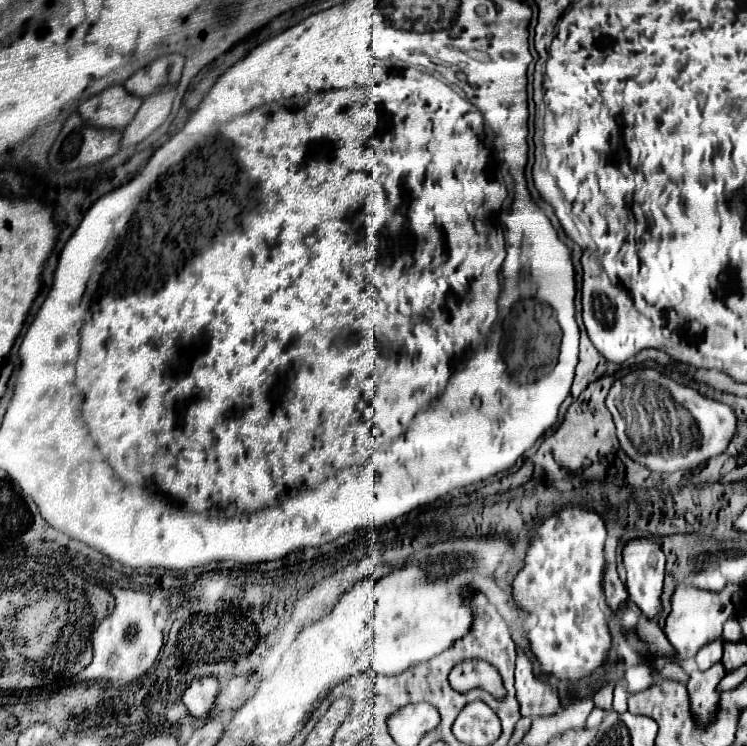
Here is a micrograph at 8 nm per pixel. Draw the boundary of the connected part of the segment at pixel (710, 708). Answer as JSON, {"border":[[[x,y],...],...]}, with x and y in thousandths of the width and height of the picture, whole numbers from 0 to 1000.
{"border":[[[929,882],[913,886],[912,893],[925,906],[920,914],[920,925],[925,936],[925,954],[933,968],[949,971],[957,960],[957,949],[963,938],[963,928],[957,922],[963,912],[971,906],[971,893],[960,887],[949,898],[936,899]]]}

